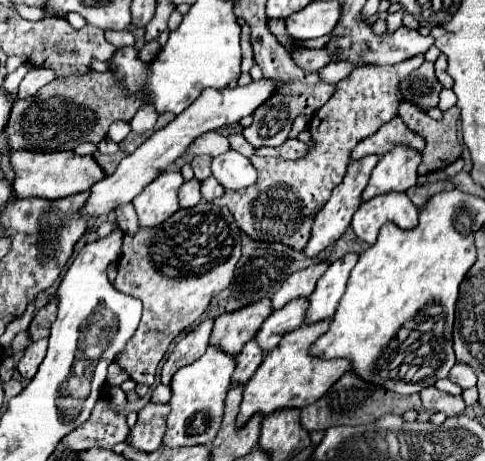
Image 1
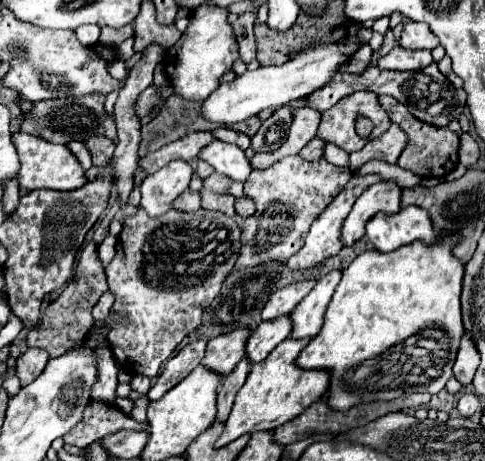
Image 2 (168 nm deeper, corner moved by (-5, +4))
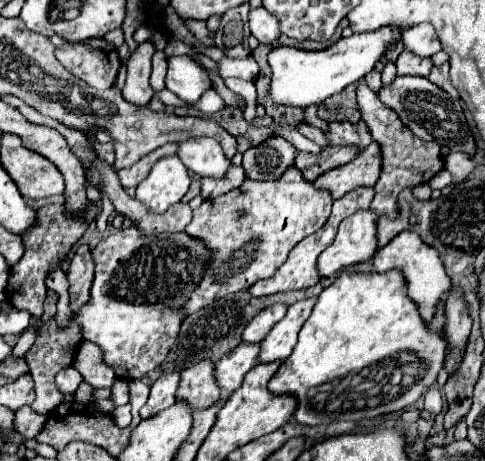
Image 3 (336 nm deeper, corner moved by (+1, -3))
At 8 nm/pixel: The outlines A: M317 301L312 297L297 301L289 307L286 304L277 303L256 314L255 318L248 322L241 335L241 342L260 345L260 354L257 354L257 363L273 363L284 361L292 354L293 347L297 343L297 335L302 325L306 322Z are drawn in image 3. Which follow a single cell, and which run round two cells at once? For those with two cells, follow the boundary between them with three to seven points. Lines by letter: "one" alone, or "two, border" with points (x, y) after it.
A: two, border (288, 307), (283, 316), (259, 343)

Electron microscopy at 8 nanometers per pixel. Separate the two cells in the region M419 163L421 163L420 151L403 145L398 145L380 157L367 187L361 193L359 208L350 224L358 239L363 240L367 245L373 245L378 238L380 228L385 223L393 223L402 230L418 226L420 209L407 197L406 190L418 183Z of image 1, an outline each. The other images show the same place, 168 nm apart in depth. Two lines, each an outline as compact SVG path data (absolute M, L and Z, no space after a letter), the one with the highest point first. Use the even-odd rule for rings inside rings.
M403 145L391 149L390 152L380 157L379 163L371 173L367 187L361 193L360 203L365 203L365 201L372 200L373 197L390 194L391 192L406 193L408 188L416 186L418 183L417 168L419 163L421 163L420 151Z
M391 192L360 203L350 227L358 239L373 245L385 223L393 223L402 230L416 228L419 213L420 209L411 202L407 193Z

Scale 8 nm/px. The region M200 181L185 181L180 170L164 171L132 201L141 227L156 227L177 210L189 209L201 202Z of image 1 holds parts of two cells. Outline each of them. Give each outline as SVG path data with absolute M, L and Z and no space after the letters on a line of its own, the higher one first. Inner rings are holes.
M164 171L132 201L141 227L156 227L180 210L178 190L185 183L180 172Z
M191 179L185 181L178 190L178 201L180 209L189 209L201 202L200 181Z

